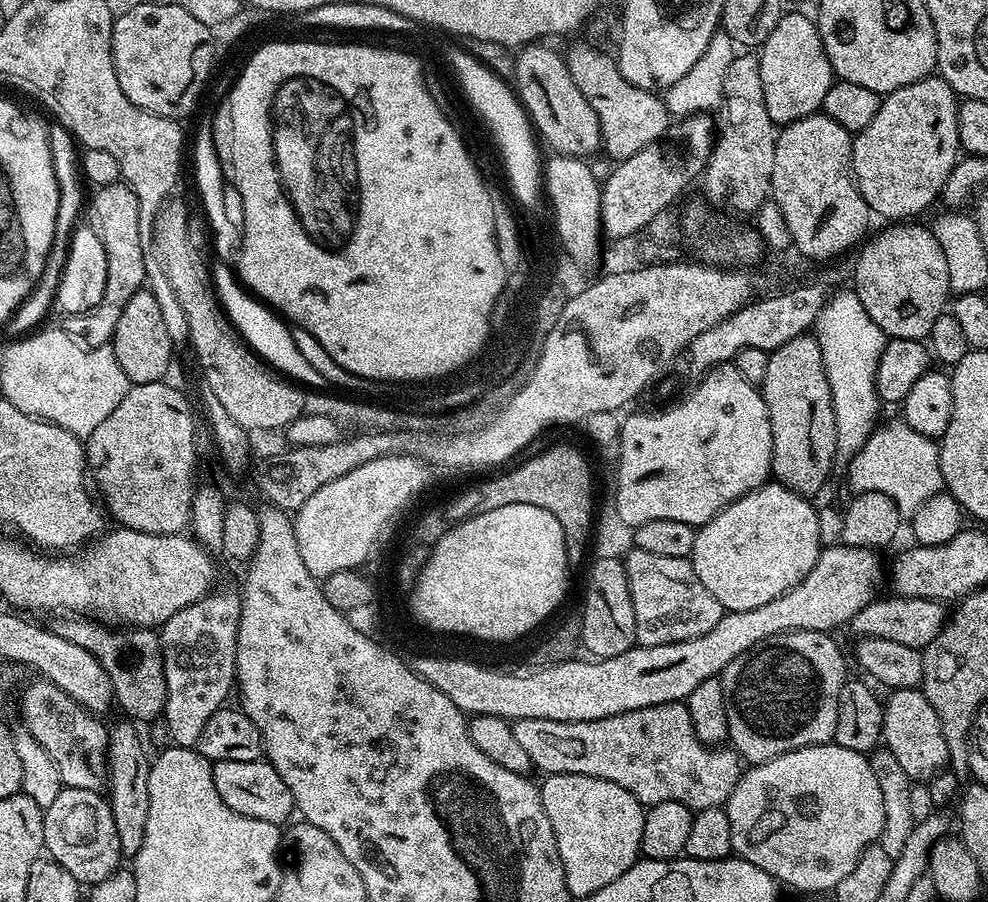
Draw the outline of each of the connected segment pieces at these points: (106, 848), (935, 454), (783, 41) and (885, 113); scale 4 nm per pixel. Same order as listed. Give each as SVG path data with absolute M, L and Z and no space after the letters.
M63 787L54 802L44 809L44 846L47 855L84 886L102 882L102 878L121 867L114 814L109 801L100 792Z
M903 419L881 423L847 461L848 484L853 493L881 492L898 506L901 517L910 518L926 498L945 491L940 469L940 446L933 437L918 434Z
M785 11L778 26L770 30L770 38L760 45L758 57L766 111L775 125L792 124L817 115L823 109L826 90L830 90L834 82L834 73L815 19L809 13L807 16L804 12Z
M939 74L926 76L910 86L887 93L878 106L878 114L866 130L852 138L852 178L856 188L868 204L869 213L885 216L888 222L904 222L916 218L932 203L937 203L946 178L961 155L958 138L958 97Z

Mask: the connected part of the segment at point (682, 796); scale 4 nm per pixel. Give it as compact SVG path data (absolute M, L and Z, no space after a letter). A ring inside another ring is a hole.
M684 702L646 706L642 710L630 710L617 716L611 716L610 718L583 720L582 722L558 722L557 720L543 720L542 718L522 718L521 720L511 721L511 725L514 730L514 739L526 749L526 754L530 754L530 762L537 769L541 768L541 773L582 774L590 778L602 778L606 782L614 782L614 786L622 786L622 790L634 794L634 798L637 802L645 806L651 806L658 802L682 802L686 807L693 810L719 808L727 805L730 794L742 775L742 767L740 768L740 764L742 765L742 757L740 753L728 746L709 746L701 742L698 738L698 734L694 730L694 726L690 722L687 703Z

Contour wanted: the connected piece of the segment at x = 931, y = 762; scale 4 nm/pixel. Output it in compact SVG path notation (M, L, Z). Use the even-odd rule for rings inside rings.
M919 687L898 688L887 693L884 706L883 743L886 750L912 782L927 782L947 765L946 738L942 738L942 726L934 706L926 699Z

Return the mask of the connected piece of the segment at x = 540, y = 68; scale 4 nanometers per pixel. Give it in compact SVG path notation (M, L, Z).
M547 43L525 44L515 53L515 91L539 139L544 144L548 143L553 153L561 156L591 157L591 152L599 153L602 148L598 114L590 110L590 102L586 102L586 98L582 98L582 90L574 86L567 59L544 44Z

